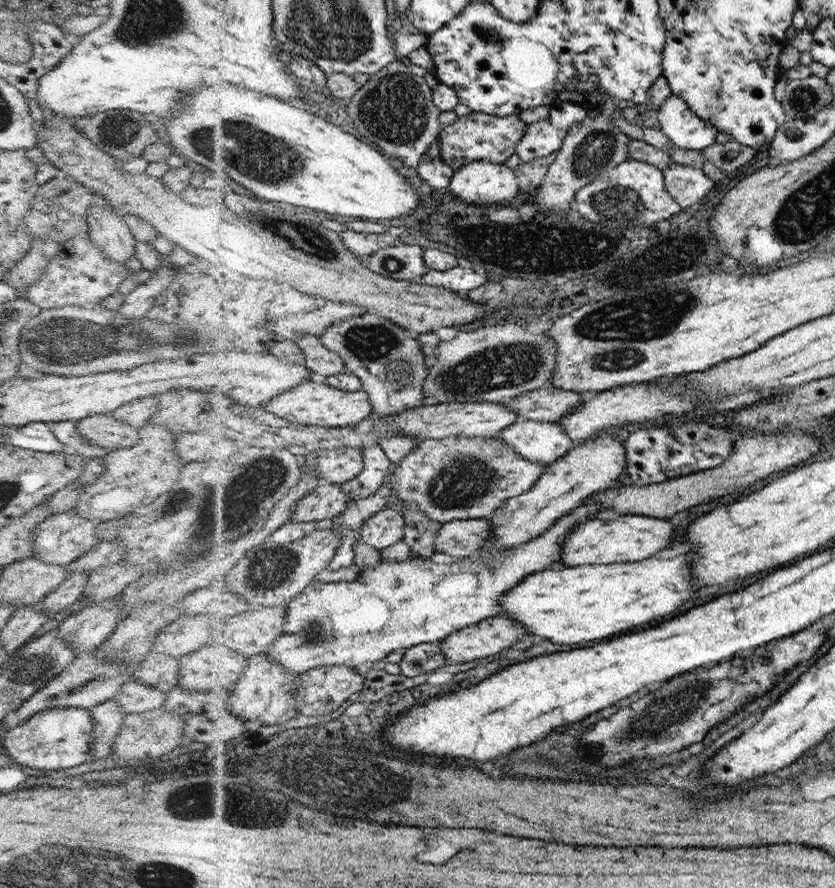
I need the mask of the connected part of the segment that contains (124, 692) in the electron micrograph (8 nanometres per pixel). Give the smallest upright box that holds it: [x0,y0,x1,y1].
[114,680,166,715]

